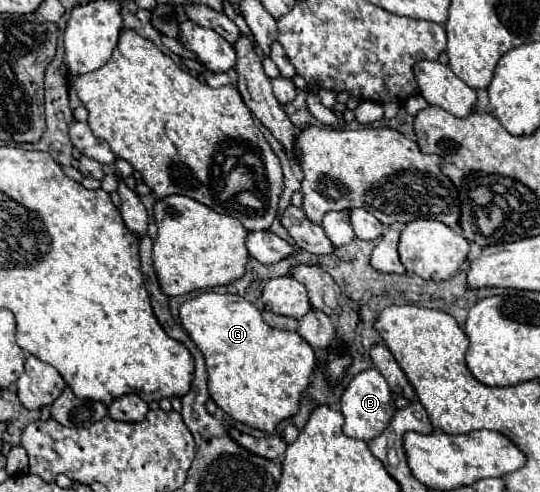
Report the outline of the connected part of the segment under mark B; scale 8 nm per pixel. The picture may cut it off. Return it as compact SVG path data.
M369 368L361 374L357 374L345 388L343 396L340 399L341 412L345 416L345 424L343 424L343 434L349 436L349 438L359 438L359 440L373 440L377 434L381 434L393 414L395 414L395 402L393 402L393 396L391 396L391 390L385 382L385 378L379 374L377 368Z

